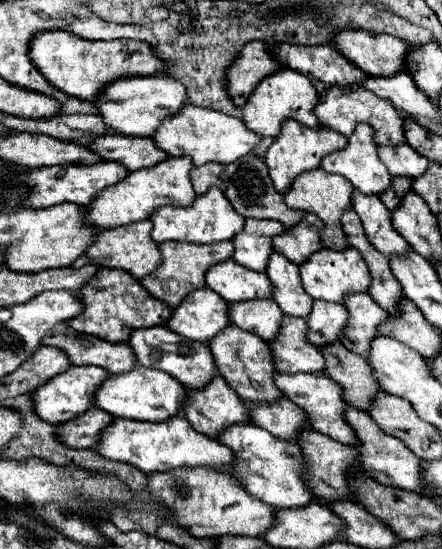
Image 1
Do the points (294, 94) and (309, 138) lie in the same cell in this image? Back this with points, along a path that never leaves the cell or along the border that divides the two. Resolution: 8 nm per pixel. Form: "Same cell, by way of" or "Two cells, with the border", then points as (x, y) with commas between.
Two cells, with the border (275, 138), (281, 134), (283, 123), (289, 122), (291, 119), (316, 130), (320, 130), (323, 127)

